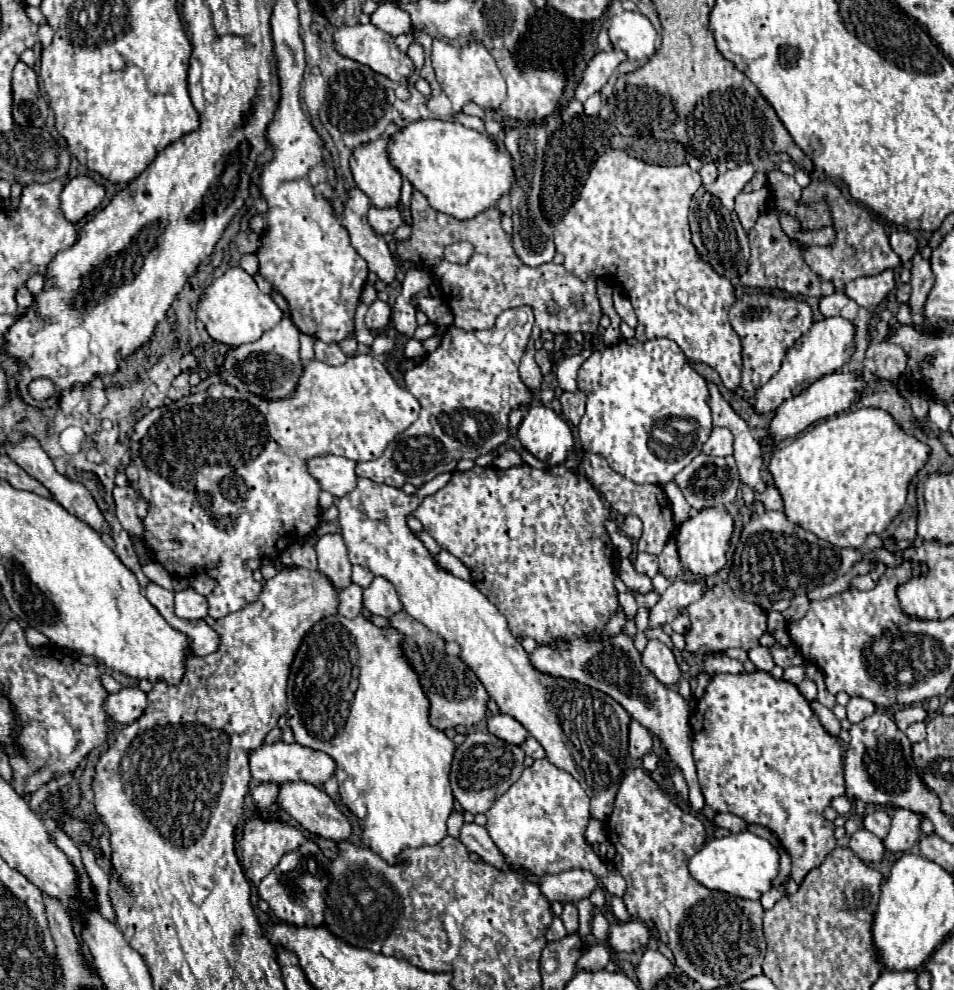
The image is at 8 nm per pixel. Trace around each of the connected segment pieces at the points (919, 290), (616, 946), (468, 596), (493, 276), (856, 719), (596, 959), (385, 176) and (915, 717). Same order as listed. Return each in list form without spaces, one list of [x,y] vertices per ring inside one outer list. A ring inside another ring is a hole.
[[[918,251],[914,257],[912,257],[912,279],[910,279],[910,285],[912,285],[912,295],[910,295],[910,307],[912,307],[912,323],[922,323],[922,303],[924,299],[928,297],[928,291],[932,289],[932,283],[934,283],[934,275],[932,275],[932,269],[930,269],[930,261],[922,257],[922,253]]]
[[[628,921],[628,923],[614,923],[608,929],[608,947],[612,947],[618,953],[636,951],[638,947],[644,947],[650,939],[650,929],[640,921]]]
[[[452,473],[437,475],[414,495],[358,477],[356,489],[350,495],[344,495],[336,505],[340,511],[338,525],[348,547],[350,563],[364,565],[374,575],[388,579],[396,587],[406,613],[424,623],[430,631],[436,631],[444,641],[456,641],[462,647],[460,659],[464,659],[464,663],[478,675],[500,713],[522,723],[522,727],[544,747],[546,759],[558,769],[568,771],[582,785],[590,797],[590,815],[606,821],[612,813],[620,781],[628,771],[630,715],[602,691],[538,673],[530,665],[528,653],[510,633],[506,617],[496,605],[480,593],[474,583],[442,569],[434,555],[412,533],[408,515],[416,511],[424,497],[444,487],[451,476]],[[566,697],[570,697],[568,703]]]
[[[414,191],[410,197],[410,215],[412,235],[410,239],[396,243],[398,257],[400,261],[412,261],[416,267],[430,271],[430,275],[438,279],[442,299],[448,303],[454,315],[452,327],[464,331],[490,329],[502,311],[520,305],[532,307],[536,323],[528,339],[526,353],[520,361],[520,379],[526,387],[538,389],[542,383],[540,367],[534,361],[534,341],[544,329],[552,333],[596,333],[604,315],[596,297],[596,279],[590,277],[588,281],[580,281],[576,275],[568,273],[564,265],[556,263],[546,263],[536,269],[524,265],[512,249],[512,235],[504,233],[500,225],[498,209],[488,209],[476,219],[458,221],[432,209],[428,199],[420,191]],[[456,241],[470,241],[474,245],[474,255],[466,265],[452,265],[444,259],[444,247]]]
[[[854,697],[846,705],[846,711],[848,711],[848,721],[850,723],[860,723],[862,719],[866,719],[868,715],[874,713],[874,703],[868,701],[868,699],[862,699],[862,697]]]
[[[592,945],[576,963],[576,971],[600,971],[610,961],[610,953],[606,945]]]
[[[386,131],[378,139],[356,147],[350,157],[350,169],[358,189],[364,191],[376,207],[394,207],[400,199],[402,175],[388,155],[390,139],[392,133]]]
[[[904,707],[900,709],[898,713],[894,713],[894,723],[900,731],[906,731],[906,727],[910,723],[916,723],[916,721],[924,721],[928,717],[928,713],[922,709],[922,707]]]

